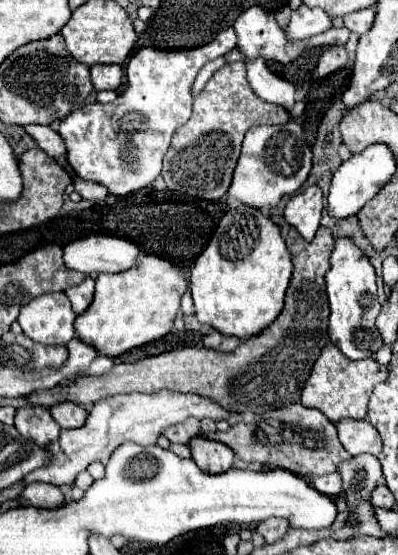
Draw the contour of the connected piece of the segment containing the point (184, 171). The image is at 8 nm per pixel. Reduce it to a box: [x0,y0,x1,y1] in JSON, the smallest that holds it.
[162,63,292,201]

